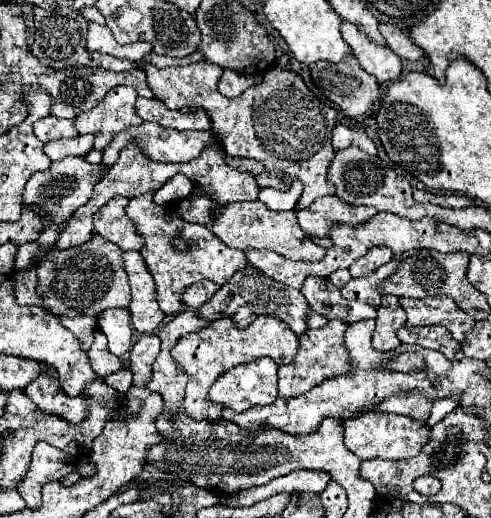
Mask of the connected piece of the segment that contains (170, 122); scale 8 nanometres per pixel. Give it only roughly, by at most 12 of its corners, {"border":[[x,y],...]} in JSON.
{"border":[[137,98],[137,114],[175,130],[211,130],[203,110],[171,110],[157,98]]}

